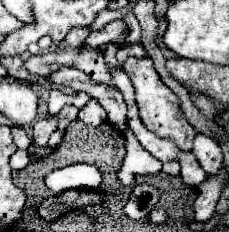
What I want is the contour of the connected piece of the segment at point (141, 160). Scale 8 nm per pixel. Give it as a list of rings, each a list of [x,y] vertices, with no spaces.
[[[128,128],[124,132],[126,136],[126,158],[123,160],[120,171],[117,176],[125,185],[125,176],[130,174],[158,174],[162,170],[162,162],[156,160],[150,152],[146,152],[138,142],[132,130]]]

